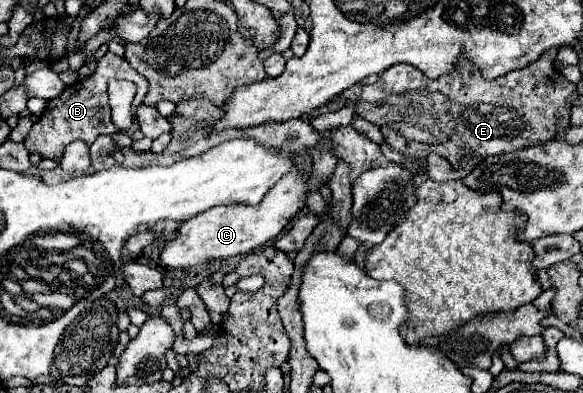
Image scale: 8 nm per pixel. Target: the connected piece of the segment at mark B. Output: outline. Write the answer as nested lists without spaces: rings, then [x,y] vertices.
[[[106,52],[98,60],[98,68],[92,76],[78,80],[76,84],[68,86],[60,96],[52,98],[46,106],[46,112],[40,116],[40,120],[32,126],[28,132],[24,144],[30,152],[40,152],[44,158],[54,158],[60,160],[64,154],[64,148],[74,142],[74,140],[84,140],[86,144],[92,144],[100,134],[114,134],[118,128],[110,120],[110,104],[108,104],[108,80],[110,78],[124,78],[124,80],[134,80],[138,86],[136,98],[134,98],[134,108],[142,104],[146,92],[148,92],[148,82],[138,76],[138,72],[126,62],[126,58],[120,58],[112,52]]]

